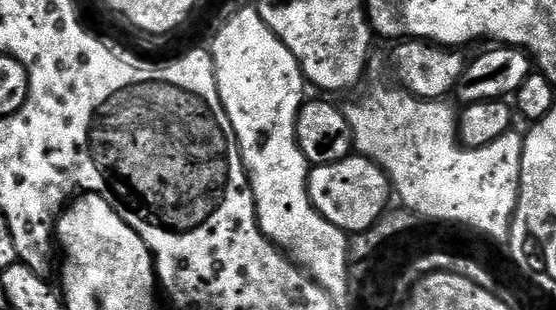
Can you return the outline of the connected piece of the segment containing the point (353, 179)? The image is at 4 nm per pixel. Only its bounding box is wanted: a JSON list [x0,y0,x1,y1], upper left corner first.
[309,153,391,233]

